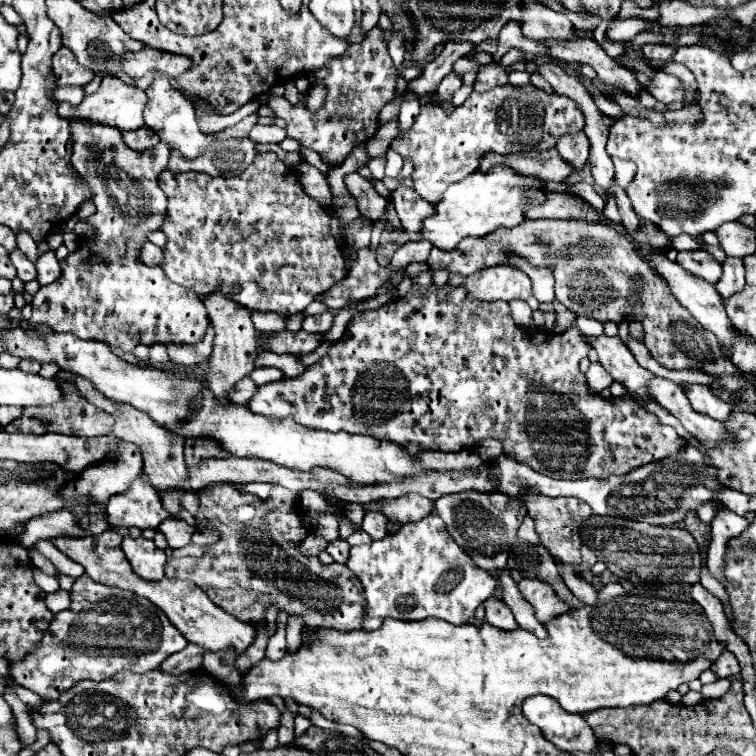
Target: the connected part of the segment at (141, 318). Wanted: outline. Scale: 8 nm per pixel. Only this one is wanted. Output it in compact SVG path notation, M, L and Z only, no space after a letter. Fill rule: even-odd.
M73 122L71 136L75 140L71 162L95 192L93 202L97 206L97 212L89 216L89 224L95 228L97 236L93 240L83 240L79 250L61 262L63 274L59 280L39 288L39 292L33 296L33 314L27 322L31 326L51 326L55 332L71 332L83 340L103 340L105 344L121 348L125 352L131 352L137 344L195 344L203 340L209 326L209 316L205 312L203 300L195 296L191 288L183 288L171 282L159 266L149 268L139 260L139 250L147 240L147 234L159 230L165 220L167 196L159 188L157 178L167 168L169 156L175 148L167 148L167 144L159 142L149 150L137 152L123 142L117 128L107 128L103 124L91 122Z

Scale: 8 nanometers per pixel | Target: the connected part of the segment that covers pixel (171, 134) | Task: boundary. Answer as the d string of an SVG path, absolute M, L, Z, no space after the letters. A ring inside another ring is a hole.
M157 72L157 74L155 74L155 78L153 78L153 82L151 82L151 86L149 86L149 88L147 88L147 90L145 90L145 94L147 94L147 106L145 106L145 110L143 110L143 118L145 118L145 124L147 124L147 126L149 126L149 128L151 128L151 130L155 130L155 132L157 132L157 134L159 134L159 138L161 138L161 140L165 140L165 142L169 142L169 144L173 144L173 146L175 146L175 148L177 148L177 150L179 150L179 152L181 152L181 154L183 154L183 156L185 156L185 158L197 158L197 156L199 156L199 154L201 154L201 152L205 152L205 148L207 148L207 146L209 146L209 144L211 144L212 142L218 142L218 137L220 139L228 140L231 138L234 139L242 139L244 137L236 137L234 135L234 132L232 131L232 127L227 129L225 132L223 133L219 133L216 134L215 136L205 136L205 134L203 134L203 132L201 132L201 130L199 130L199 126L197 126L197 116L195 116L195 108L193 108L193 104L191 104L191 102L189 102L189 100L187 100L187 98L185 98L185 96L183 96L183 94L181 94L181 92L177 92L177 90L175 90L175 88L173 88L173 86L171 86L171 82L169 82L169 76L163 76L163 74L161 74L161 72Z

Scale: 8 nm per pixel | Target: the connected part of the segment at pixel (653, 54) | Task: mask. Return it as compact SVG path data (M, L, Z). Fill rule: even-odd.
M645 44L641 46L641 52L651 62L669 62L671 56L675 54L675 48L667 44Z

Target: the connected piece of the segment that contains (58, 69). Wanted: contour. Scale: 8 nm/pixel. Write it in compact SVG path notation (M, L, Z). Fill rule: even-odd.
M65 46L53 56L53 70L57 76L57 86L85 86L95 76L95 72L83 68Z

